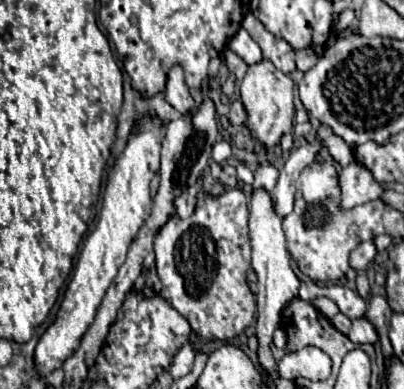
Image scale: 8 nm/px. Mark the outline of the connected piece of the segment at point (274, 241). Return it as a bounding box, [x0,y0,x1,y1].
[248,189,299,369]

